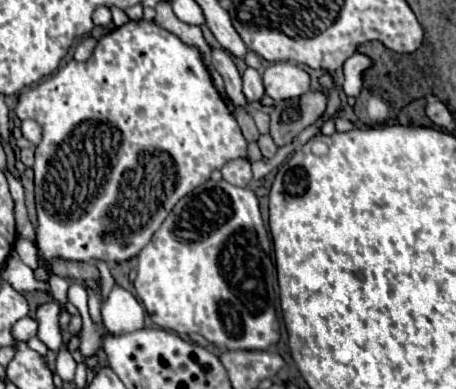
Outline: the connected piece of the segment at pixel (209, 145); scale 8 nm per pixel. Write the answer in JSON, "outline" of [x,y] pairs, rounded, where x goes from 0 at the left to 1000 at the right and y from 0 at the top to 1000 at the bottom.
{"outline":[[[285,54],[246,85],[228,90],[202,147],[184,162],[154,152],[118,198],[96,203],[88,219],[75,219],[70,229],[53,234],[39,254],[35,275],[39,306],[75,306],[92,316],[96,342],[92,362],[79,378],[79,419],[75,419],[75,465],[79,465],[79,542],[83,542],[83,578],[79,578],[79,640],[83,640],[83,692],[75,692],[75,712],[92,728],[110,722],[114,707],[114,676],[118,666],[136,671],[197,671],[197,666],[228,666],[228,671],[276,671],[307,650],[307,640],[329,620],[329,609],[346,594],[364,553],[377,542],[377,532],[412,501],[425,481],[452,470],[461,460],[465,434],[487,434],[491,419],[509,409],[544,409],[544,373],[539,357],[509,296],[509,285],[496,275],[496,265],[482,254],[474,224],[465,219],[465,203],[443,162],[439,136],[425,121],[404,116],[386,90],[368,85],[364,75],[329,59],[329,54]]]}

